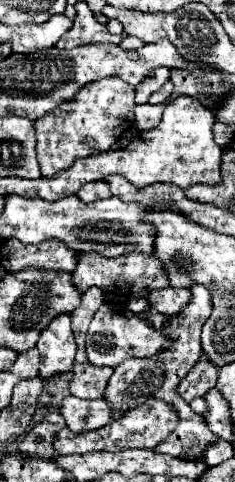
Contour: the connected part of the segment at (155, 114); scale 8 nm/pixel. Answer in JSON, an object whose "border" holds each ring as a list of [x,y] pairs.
{"border":[[[149,103],[137,105],[135,107],[135,129],[137,131],[147,131],[147,129],[157,127],[157,123],[161,121],[165,105],[167,103],[163,103],[163,105],[149,105]]]}

